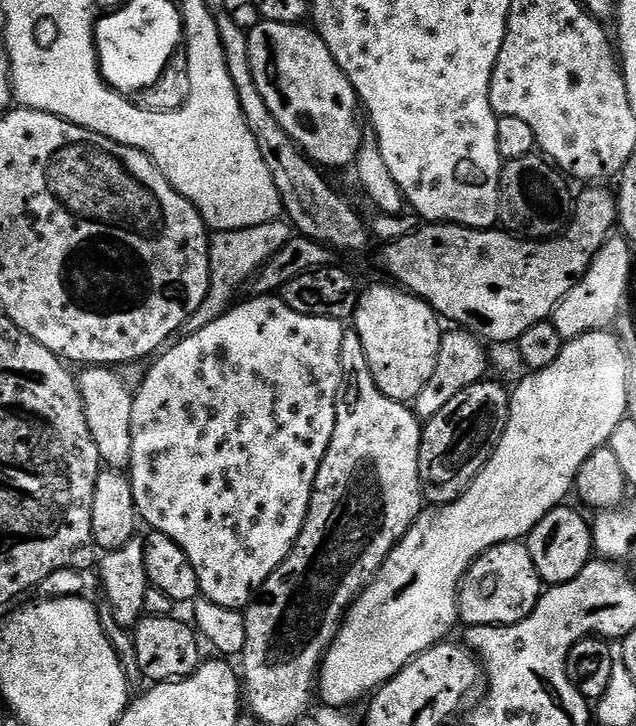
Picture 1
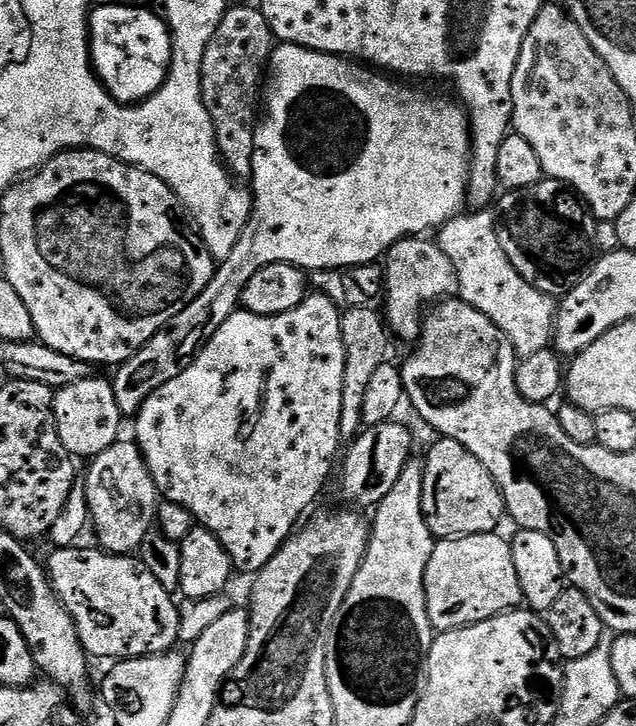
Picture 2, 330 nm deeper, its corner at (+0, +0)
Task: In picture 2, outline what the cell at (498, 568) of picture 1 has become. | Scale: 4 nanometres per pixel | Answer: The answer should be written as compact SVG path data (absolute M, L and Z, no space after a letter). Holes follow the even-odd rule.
M487 532L477 536L444 538L433 543L430 562L426 566L424 575L424 593L430 622L437 633L486 622L503 612L519 609L524 595L522 586L518 586L518 570L514 570L514 554L511 543L507 539L503 540L496 532Z

